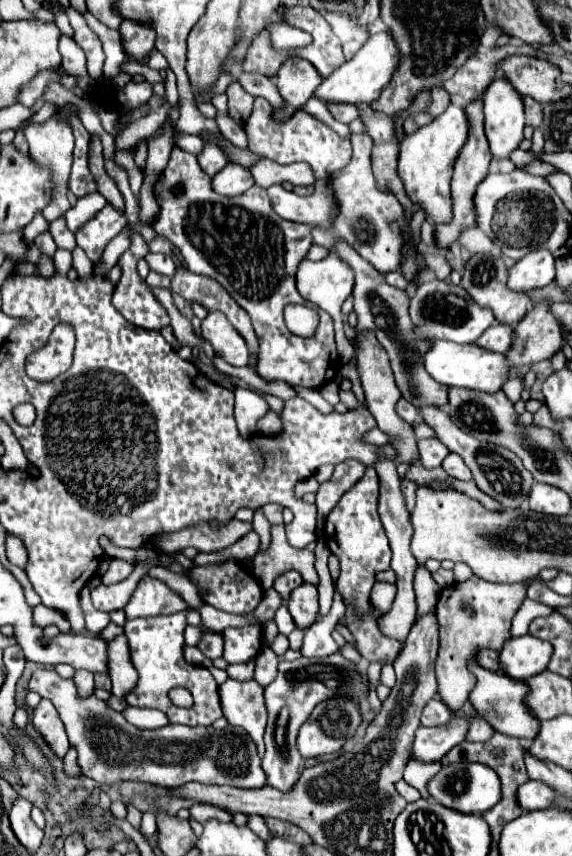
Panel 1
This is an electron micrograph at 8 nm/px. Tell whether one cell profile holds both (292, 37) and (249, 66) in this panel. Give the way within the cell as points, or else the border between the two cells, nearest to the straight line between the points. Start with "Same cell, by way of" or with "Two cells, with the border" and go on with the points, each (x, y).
Two cells, with the border (267, 28), (271, 32), (273, 47), (276, 47), (278, 50), (290, 50)

